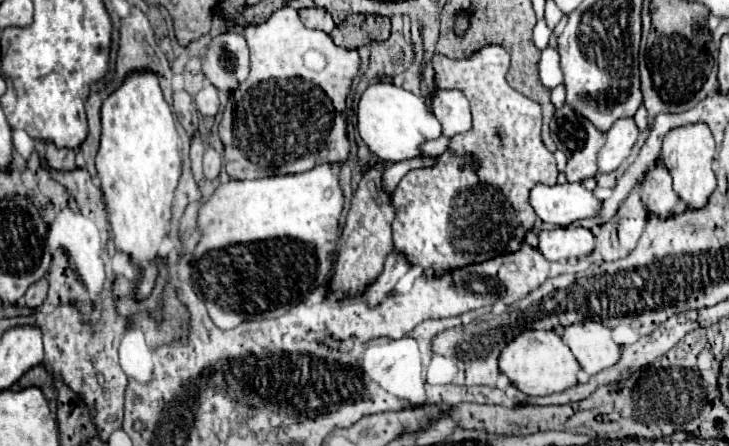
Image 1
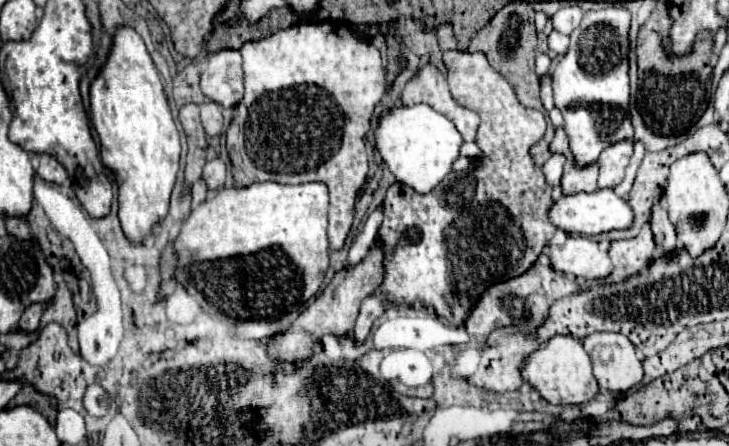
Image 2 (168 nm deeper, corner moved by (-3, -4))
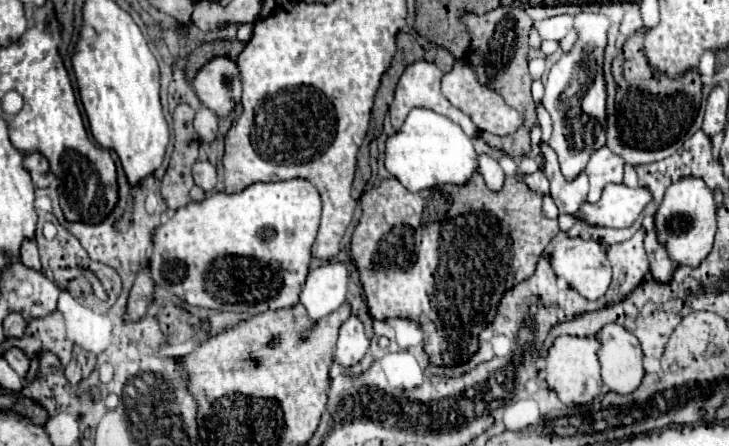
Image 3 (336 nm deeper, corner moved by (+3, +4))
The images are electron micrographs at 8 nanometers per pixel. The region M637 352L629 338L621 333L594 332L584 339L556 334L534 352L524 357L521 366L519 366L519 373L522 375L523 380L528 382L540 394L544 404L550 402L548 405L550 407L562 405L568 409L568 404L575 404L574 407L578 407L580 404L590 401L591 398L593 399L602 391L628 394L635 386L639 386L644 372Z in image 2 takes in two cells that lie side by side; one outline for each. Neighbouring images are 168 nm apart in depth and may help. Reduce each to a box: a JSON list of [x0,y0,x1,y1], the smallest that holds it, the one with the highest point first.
[[581,332,643,394],[519,334,600,409]]

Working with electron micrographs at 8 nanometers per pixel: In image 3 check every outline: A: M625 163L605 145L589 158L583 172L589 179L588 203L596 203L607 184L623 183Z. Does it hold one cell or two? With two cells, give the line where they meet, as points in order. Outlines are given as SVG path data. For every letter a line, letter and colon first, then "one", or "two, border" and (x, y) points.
A: one

